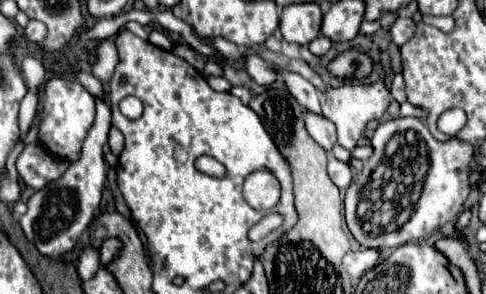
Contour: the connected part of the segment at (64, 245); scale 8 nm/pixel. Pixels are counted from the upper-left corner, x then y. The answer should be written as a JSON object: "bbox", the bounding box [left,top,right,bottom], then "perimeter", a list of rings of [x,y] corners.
{"bbox":[19,94,111,256],"perimeter":[[[105,94],[105,98],[95,98],[95,104],[95,122],[83,142],[81,158],[71,162],[61,178],[49,182],[45,188],[35,192],[27,202],[27,212],[19,220],[27,240],[33,242],[35,248],[45,256],[59,256],[69,252],[77,244],[79,236],[89,228],[95,218],[95,210],[101,204],[101,190],[105,182],[105,160],[101,148],[107,142],[111,128],[109,96]]]}

